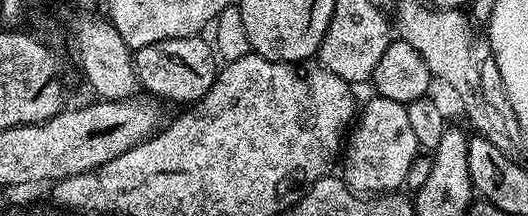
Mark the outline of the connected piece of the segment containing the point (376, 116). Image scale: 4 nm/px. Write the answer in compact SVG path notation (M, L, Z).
M378 95L372 96L372 98L366 103L364 109L362 106L357 122L348 136L343 153L345 163L343 170L341 170L341 175L352 192L361 195L378 195L384 192L394 192L402 188L409 166L419 153L414 132L411 130L407 107L397 103L396 100L385 99Z

